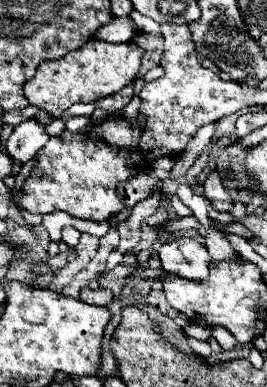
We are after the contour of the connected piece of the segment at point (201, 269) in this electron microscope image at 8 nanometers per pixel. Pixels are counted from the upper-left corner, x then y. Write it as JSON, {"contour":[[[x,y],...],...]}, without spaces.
{"contour":[[[178,238],[168,242],[158,252],[162,268],[186,280],[206,280],[210,276],[210,256],[206,246],[194,238]]]}

